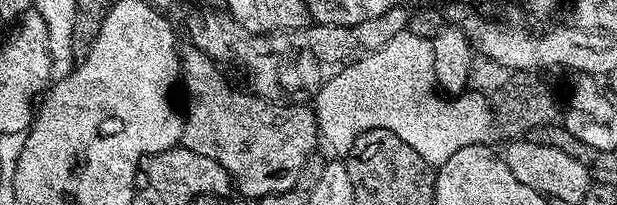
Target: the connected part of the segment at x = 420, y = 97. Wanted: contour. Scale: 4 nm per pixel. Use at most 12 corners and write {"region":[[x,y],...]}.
{"region":[[406,30],[315,93],[340,154],[378,126],[428,164],[488,144],[475,90],[436,86],[431,40]]}

